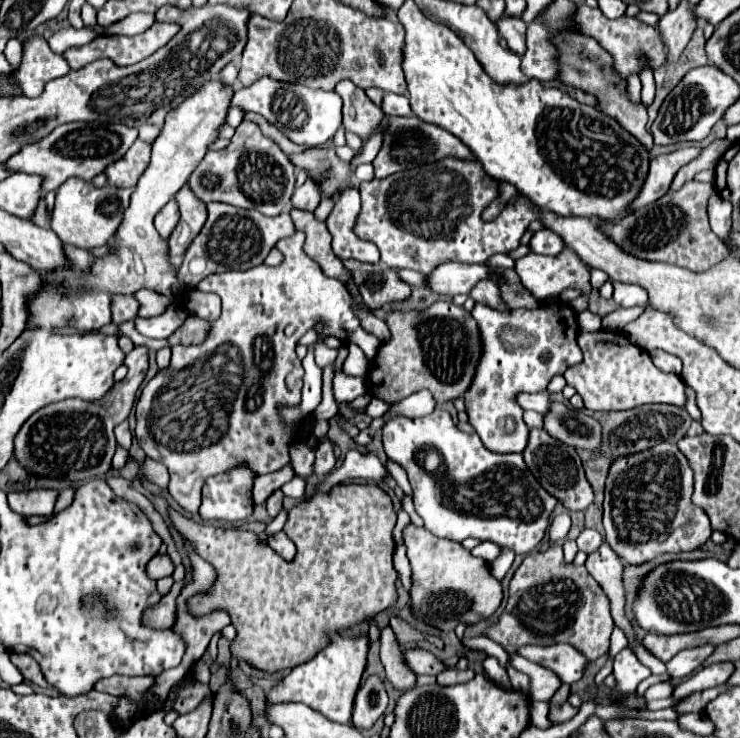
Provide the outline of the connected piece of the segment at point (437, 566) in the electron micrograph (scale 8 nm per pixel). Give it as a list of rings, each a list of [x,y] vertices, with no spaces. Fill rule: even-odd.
[[[408,525],[404,529],[404,541],[412,567],[412,609],[428,625],[442,631],[454,631],[460,621],[468,625],[490,617],[502,603],[502,587],[490,571],[484,559],[472,557],[460,543],[438,539],[424,527]]]

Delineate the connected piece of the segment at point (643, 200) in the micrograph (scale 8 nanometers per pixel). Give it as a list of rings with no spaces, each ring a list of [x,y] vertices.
[[[686,147],[686,149],[680,149],[680,151],[674,151],[674,153],[668,153],[668,155],[660,155],[656,159],[650,161],[650,171],[646,175],[646,181],[640,189],[640,193],[636,195],[636,199],[628,205],[628,211],[636,211],[640,207],[646,207],[648,203],[654,203],[658,197],[662,197],[674,175],[678,173],[678,169],[686,163],[690,163],[694,157],[700,155],[700,149],[696,147]]]

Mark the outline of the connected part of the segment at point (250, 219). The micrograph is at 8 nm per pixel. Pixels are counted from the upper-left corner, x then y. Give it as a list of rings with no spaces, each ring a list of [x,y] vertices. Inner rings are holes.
[[[210,203],[208,205],[208,221],[202,227],[200,235],[192,241],[184,255],[184,263],[178,269],[178,281],[186,289],[196,289],[198,281],[212,273],[222,271],[246,271],[256,265],[262,265],[266,255],[272,251],[278,239],[290,237],[296,233],[296,227],[290,219],[290,213],[282,213],[278,217],[266,217],[258,211],[244,211],[226,203]],[[194,259],[202,261],[202,271],[194,269]]]

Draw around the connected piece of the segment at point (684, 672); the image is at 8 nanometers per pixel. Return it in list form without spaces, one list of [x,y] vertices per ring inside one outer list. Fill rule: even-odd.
[[[702,645],[702,647],[694,647],[694,649],[684,649],[680,651],[676,657],[672,657],[666,667],[670,671],[670,675],[674,679],[682,679],[692,675],[698,667],[702,667],[702,663],[706,661],[706,657],[710,657],[714,653],[714,645]]]

